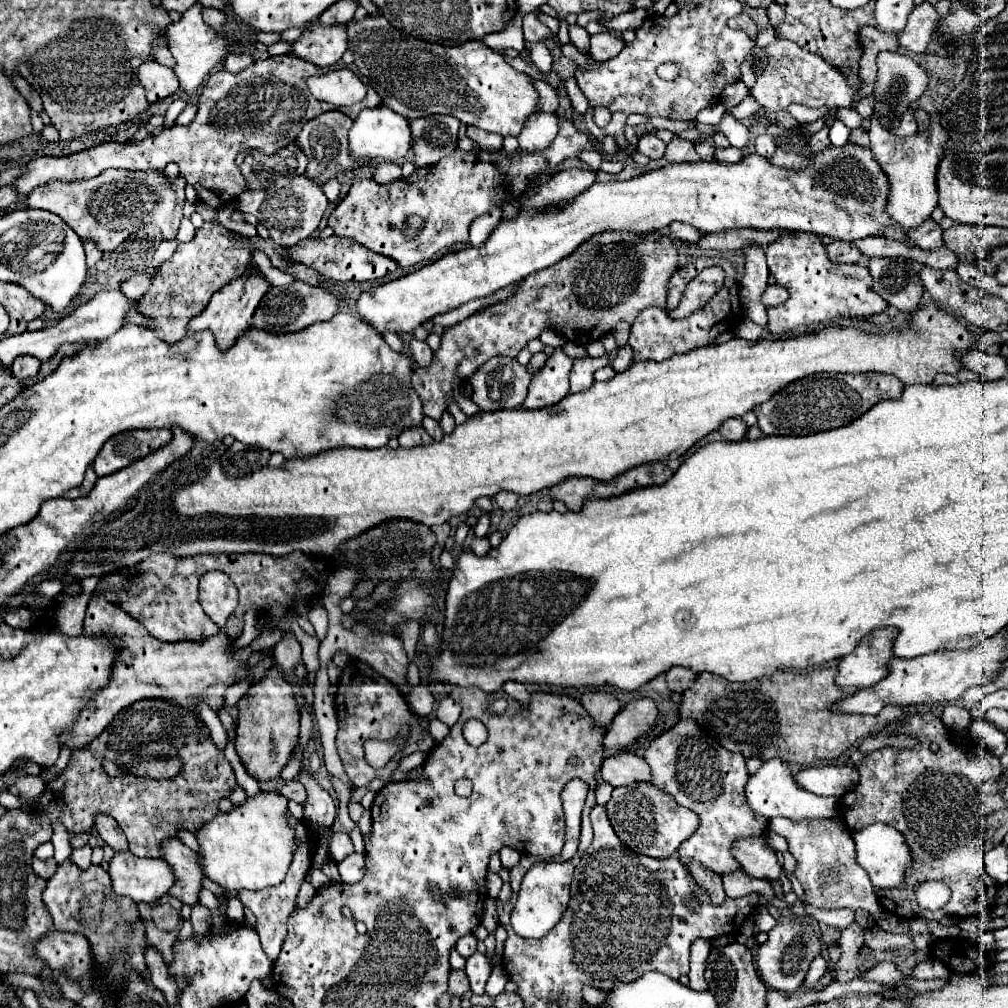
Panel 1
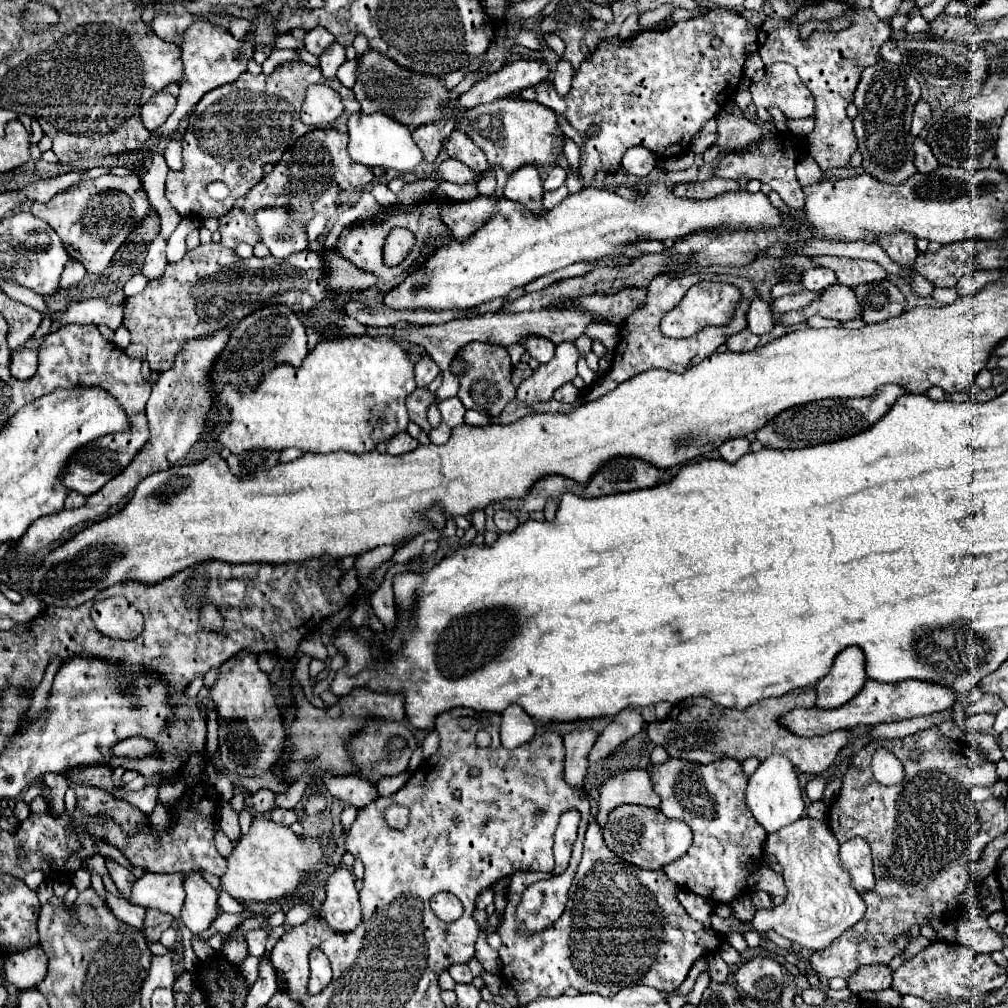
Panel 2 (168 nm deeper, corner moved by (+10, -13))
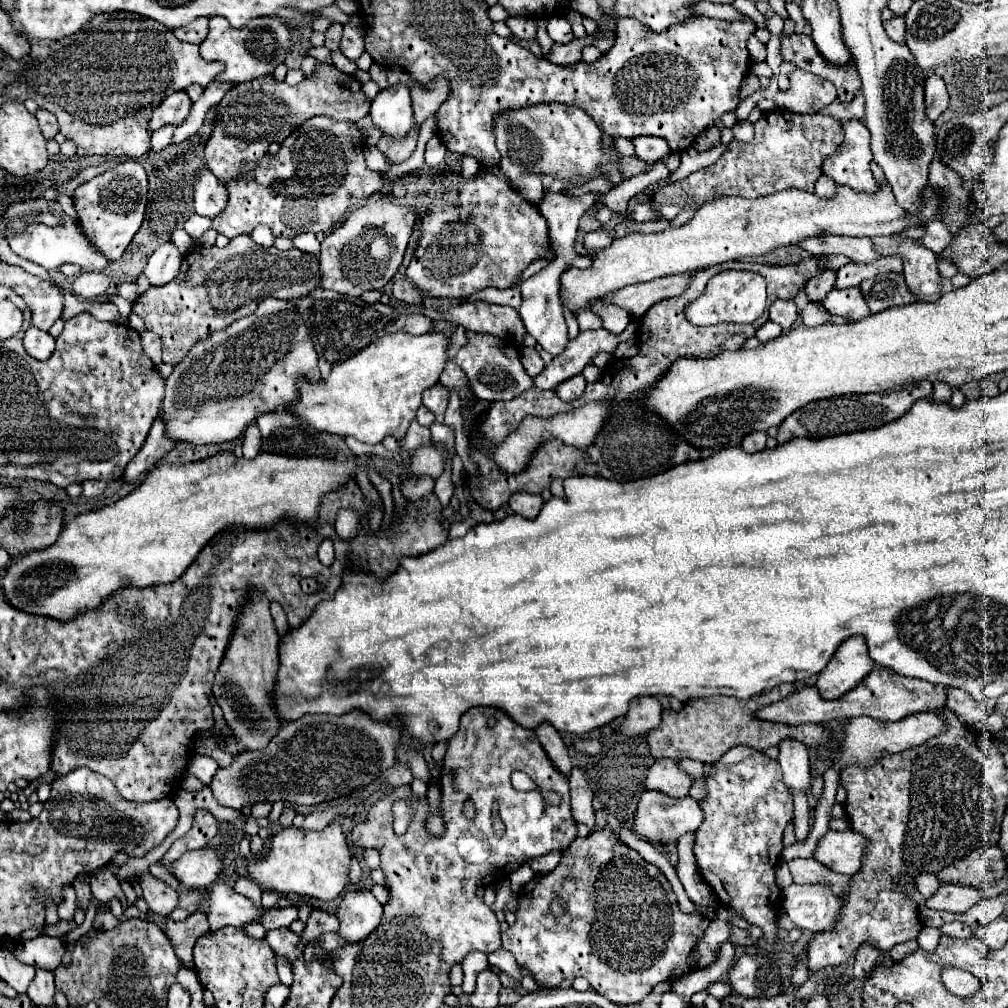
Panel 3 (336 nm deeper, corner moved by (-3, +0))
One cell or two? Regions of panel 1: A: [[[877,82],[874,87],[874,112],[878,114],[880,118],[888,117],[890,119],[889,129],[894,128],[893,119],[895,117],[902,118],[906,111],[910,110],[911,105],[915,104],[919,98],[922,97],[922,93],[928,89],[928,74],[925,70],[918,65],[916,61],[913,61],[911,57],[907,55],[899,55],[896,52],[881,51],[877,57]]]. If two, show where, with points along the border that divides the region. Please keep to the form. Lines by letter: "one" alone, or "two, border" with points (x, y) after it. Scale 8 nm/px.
A: one

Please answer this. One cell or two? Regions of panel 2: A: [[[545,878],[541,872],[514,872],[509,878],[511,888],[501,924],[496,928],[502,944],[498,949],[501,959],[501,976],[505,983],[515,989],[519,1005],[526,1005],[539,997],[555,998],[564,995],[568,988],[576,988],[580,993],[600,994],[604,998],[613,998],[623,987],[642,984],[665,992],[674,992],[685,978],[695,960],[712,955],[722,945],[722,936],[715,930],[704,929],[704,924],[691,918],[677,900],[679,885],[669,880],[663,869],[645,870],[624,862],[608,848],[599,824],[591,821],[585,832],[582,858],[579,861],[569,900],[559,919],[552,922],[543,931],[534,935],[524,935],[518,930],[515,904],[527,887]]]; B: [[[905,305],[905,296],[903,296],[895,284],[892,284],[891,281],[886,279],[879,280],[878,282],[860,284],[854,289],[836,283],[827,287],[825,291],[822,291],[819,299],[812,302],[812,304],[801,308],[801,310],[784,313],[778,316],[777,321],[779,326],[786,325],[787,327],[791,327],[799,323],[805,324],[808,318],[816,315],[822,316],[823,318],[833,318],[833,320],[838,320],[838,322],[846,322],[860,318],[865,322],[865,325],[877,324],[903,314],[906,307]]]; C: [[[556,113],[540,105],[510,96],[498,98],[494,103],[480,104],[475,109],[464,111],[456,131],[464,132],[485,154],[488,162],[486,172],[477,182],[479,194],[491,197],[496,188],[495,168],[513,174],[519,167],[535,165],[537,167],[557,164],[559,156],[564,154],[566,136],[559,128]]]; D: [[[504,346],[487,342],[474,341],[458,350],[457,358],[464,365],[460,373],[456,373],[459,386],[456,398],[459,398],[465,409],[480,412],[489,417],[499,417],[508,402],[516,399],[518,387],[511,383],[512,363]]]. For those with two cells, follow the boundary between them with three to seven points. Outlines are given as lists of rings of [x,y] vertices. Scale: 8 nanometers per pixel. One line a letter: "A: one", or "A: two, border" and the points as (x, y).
A: one
B: two, border (853, 289), (854, 296), (861, 306), (862, 318)
C: one
D: one

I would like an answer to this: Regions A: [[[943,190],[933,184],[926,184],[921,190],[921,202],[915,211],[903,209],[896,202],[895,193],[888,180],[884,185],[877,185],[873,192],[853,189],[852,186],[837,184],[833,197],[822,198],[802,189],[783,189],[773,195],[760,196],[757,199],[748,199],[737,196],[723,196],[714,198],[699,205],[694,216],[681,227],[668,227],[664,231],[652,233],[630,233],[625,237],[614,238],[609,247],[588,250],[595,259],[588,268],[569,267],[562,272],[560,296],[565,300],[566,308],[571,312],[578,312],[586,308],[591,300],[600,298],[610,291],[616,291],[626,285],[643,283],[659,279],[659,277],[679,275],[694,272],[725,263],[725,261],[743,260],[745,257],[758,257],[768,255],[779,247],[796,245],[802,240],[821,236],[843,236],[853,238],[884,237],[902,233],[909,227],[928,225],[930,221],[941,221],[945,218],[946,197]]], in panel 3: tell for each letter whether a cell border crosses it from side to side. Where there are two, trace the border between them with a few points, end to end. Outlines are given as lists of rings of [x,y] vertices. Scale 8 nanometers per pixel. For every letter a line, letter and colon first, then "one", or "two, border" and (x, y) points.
A: one

